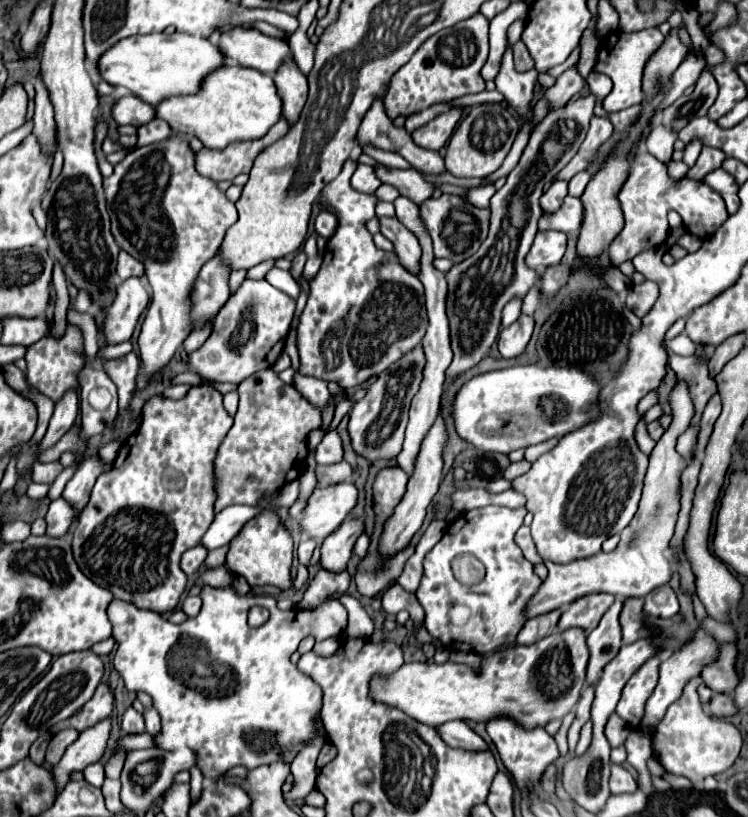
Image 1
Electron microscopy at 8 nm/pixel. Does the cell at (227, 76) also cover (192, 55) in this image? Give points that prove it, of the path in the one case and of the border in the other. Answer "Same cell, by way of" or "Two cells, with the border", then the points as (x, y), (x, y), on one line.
Two cells, with the border (156, 106), (163, 103), (166, 99), (175, 96), (199, 94), (204, 81), (214, 71), (220, 70), (220, 67), (224, 67), (227, 64)

